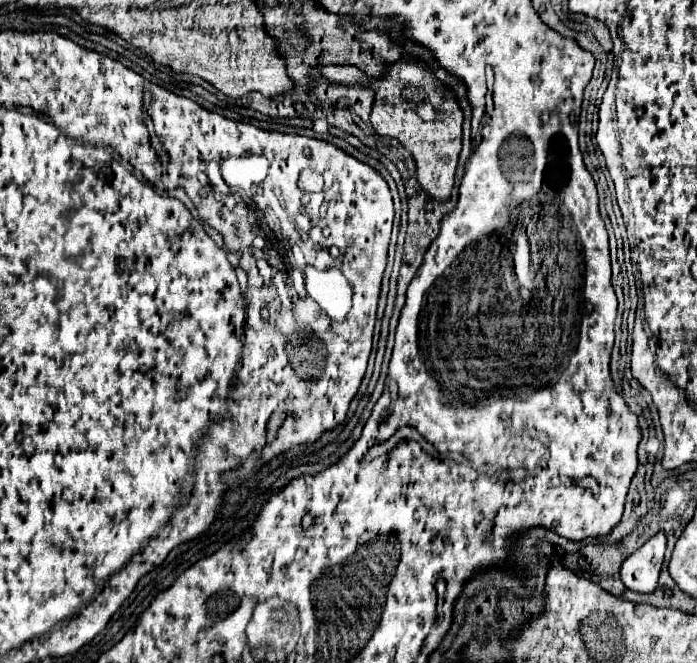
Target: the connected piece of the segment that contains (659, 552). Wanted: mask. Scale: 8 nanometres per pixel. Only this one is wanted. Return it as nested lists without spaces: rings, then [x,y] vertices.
[[[663,533],[653,535],[641,549],[631,553],[621,565],[621,581],[627,589],[651,593],[657,587],[667,539]]]

